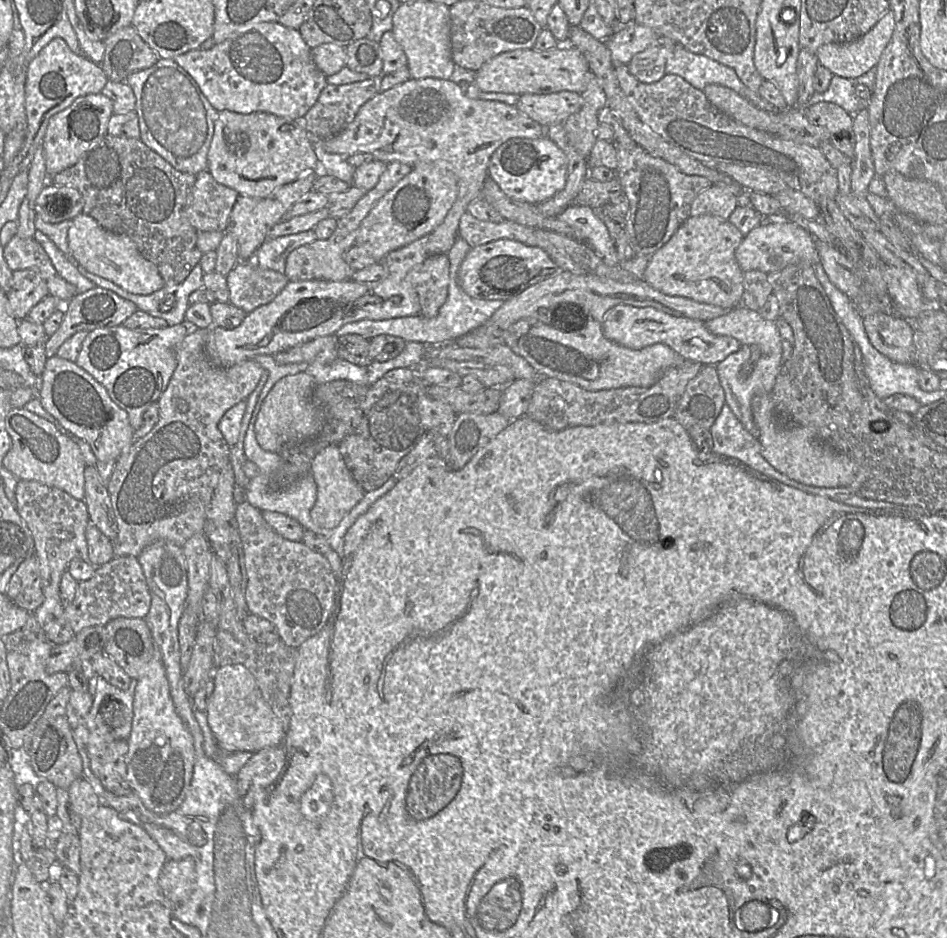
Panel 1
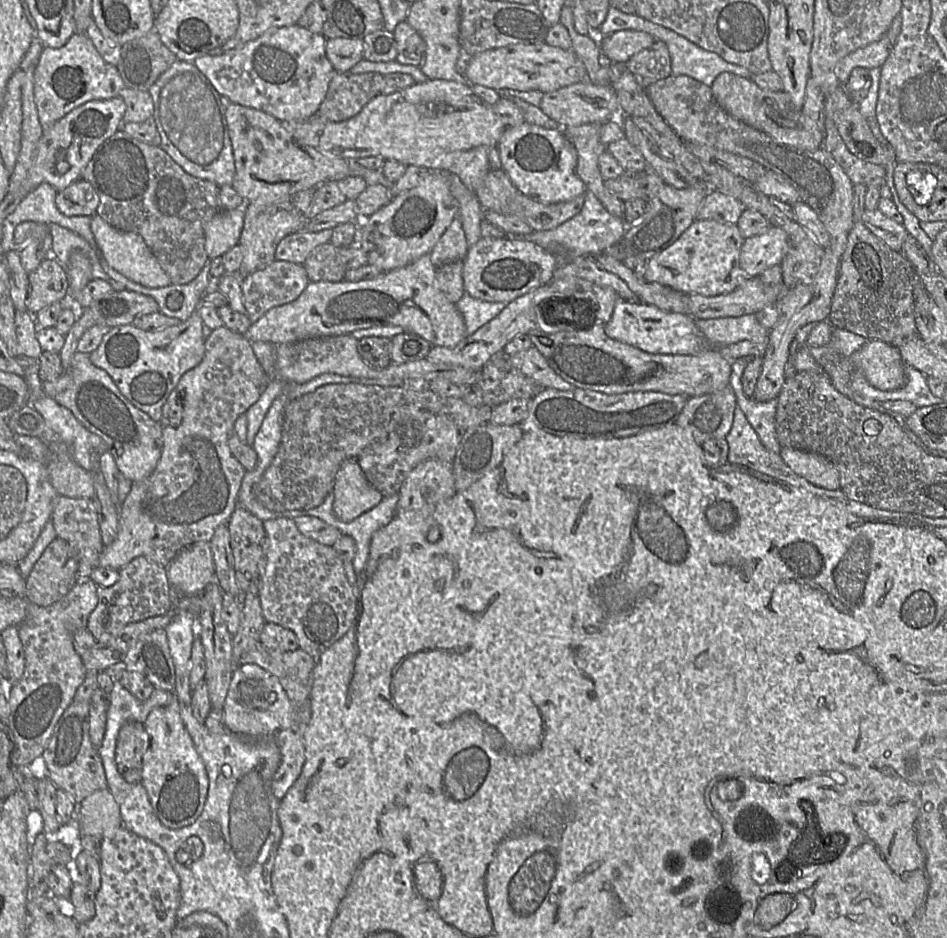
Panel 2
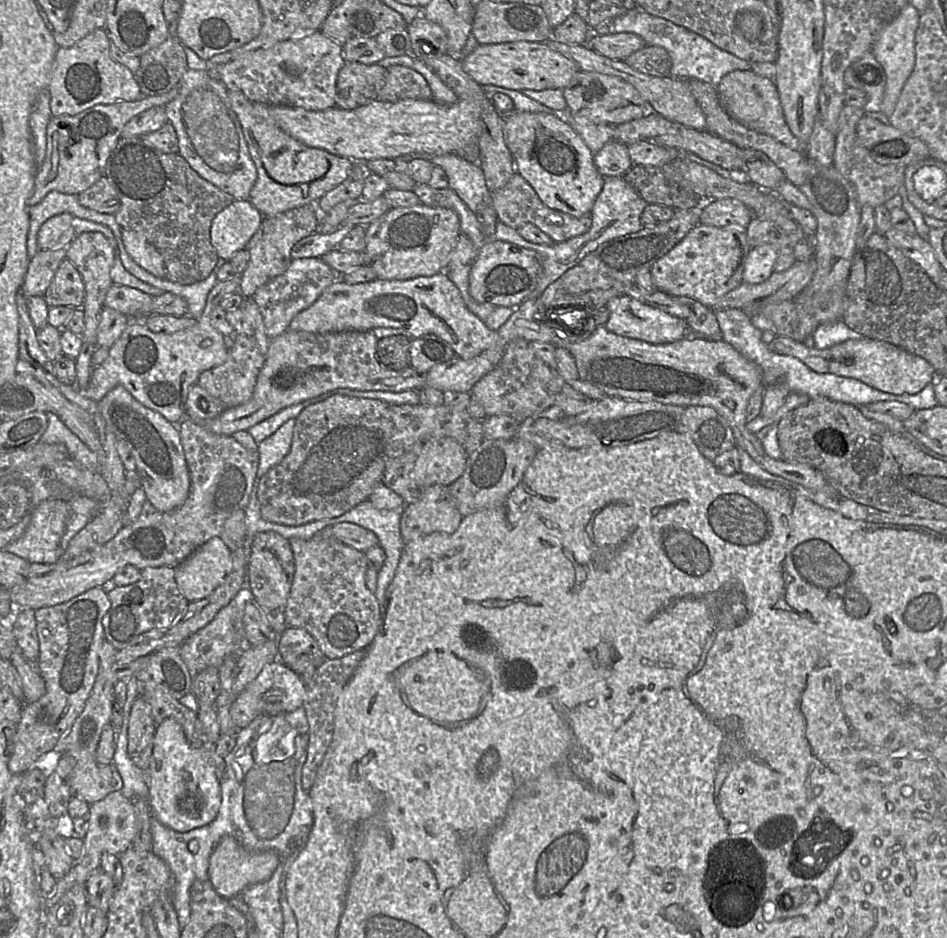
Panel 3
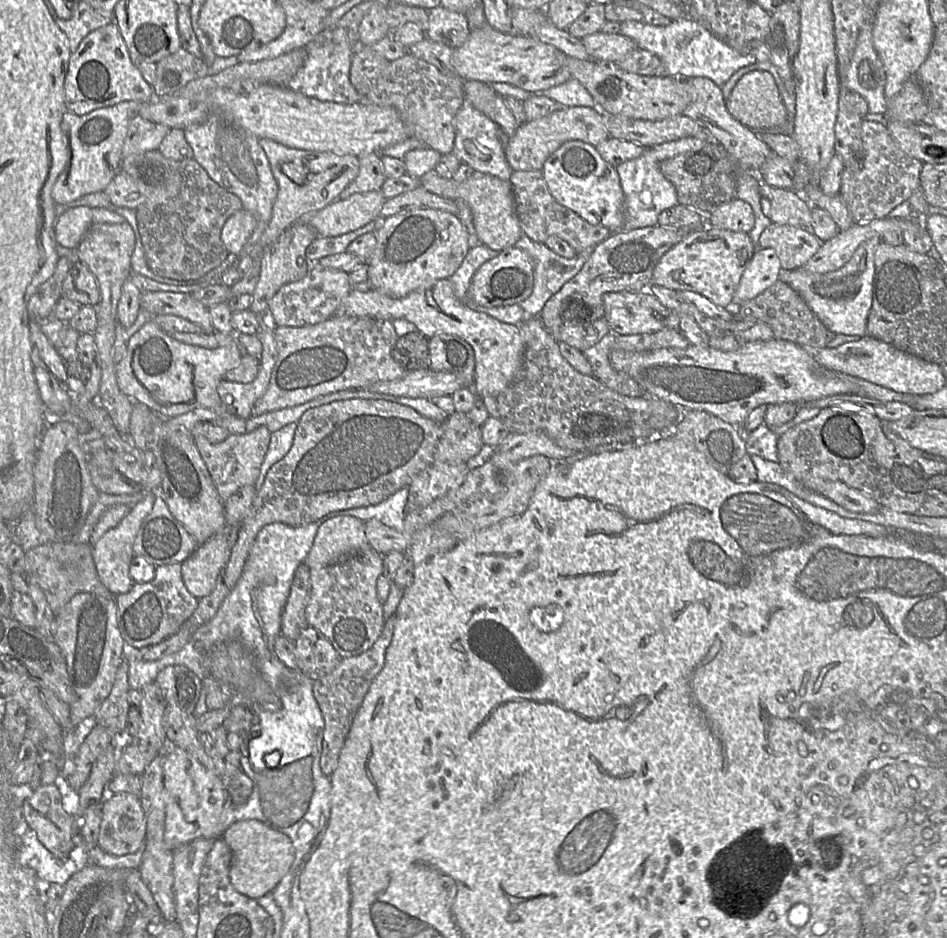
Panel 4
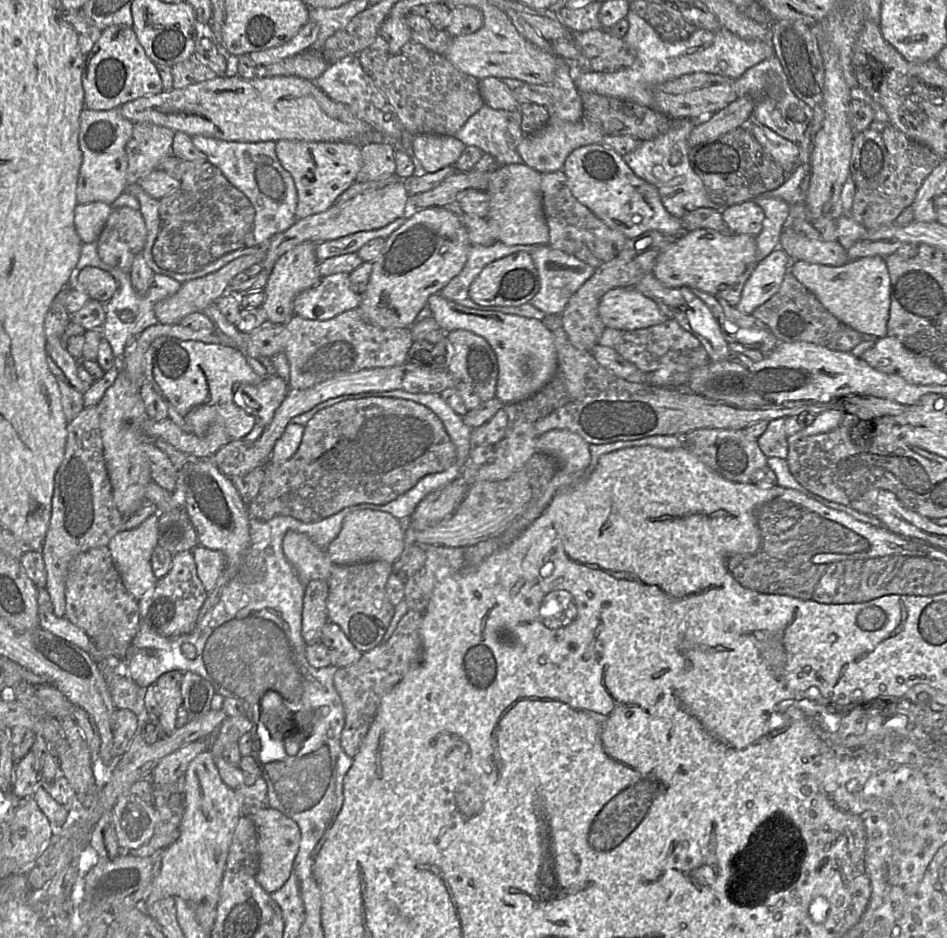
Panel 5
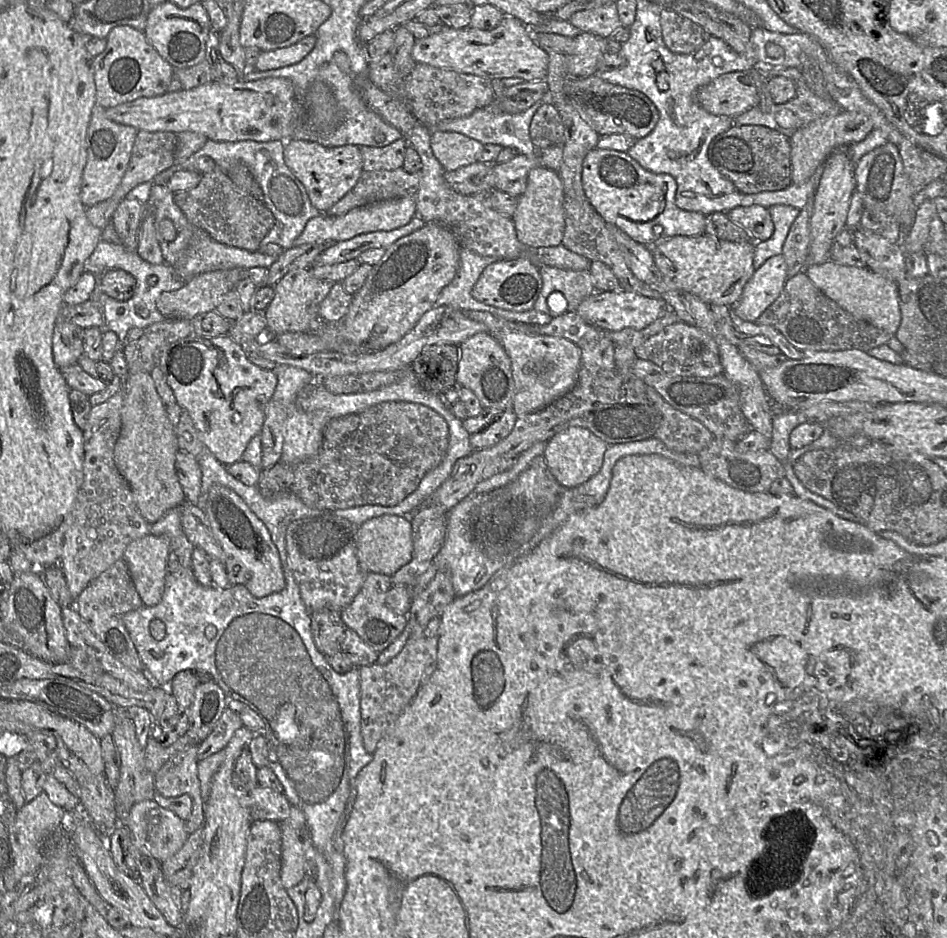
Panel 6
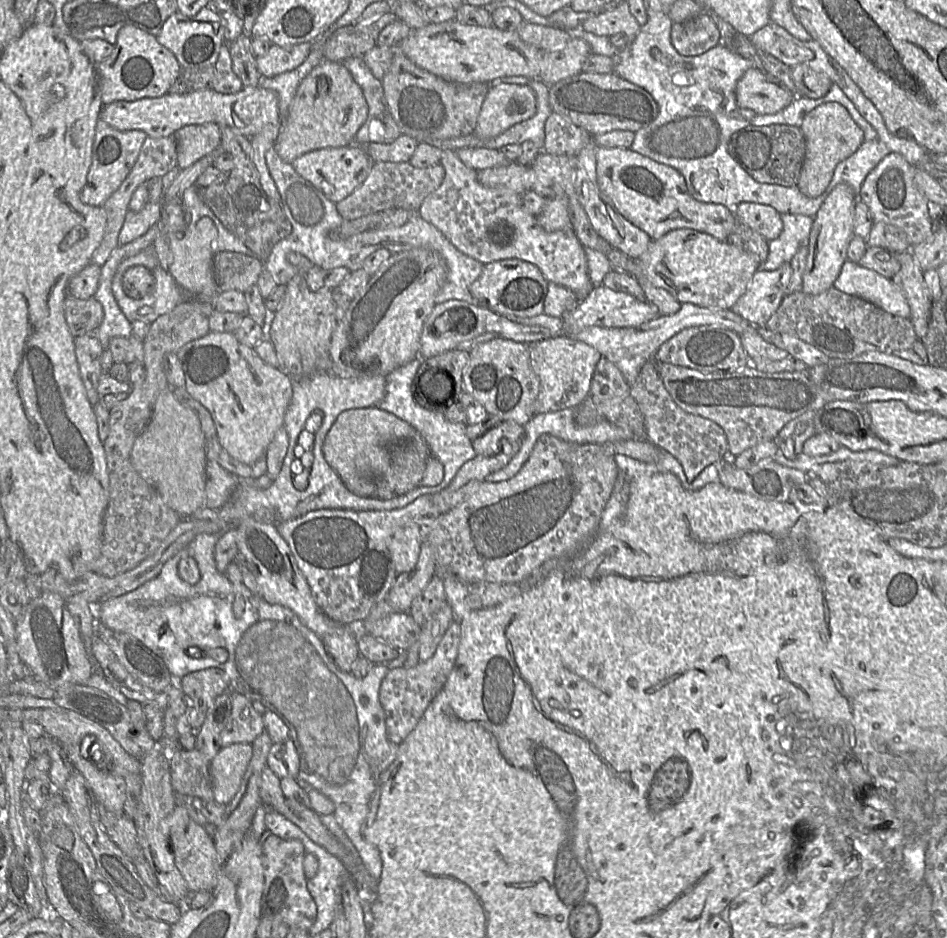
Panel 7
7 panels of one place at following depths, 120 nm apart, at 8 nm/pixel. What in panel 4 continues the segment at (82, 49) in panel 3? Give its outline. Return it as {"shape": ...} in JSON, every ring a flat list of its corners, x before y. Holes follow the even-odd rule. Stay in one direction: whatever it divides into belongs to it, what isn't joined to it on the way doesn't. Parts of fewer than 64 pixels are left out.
{"shape":[[114,22,90,32,71,53,64,81,67,112,85,115,123,101,149,102,155,97,160,96,154,95,152,85,134,65,123,36]]}

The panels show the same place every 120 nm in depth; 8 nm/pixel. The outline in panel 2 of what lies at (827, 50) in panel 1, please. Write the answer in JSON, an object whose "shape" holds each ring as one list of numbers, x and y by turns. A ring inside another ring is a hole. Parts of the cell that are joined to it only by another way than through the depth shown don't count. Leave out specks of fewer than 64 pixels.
{"shape":[[887,35,880,40,862,47,840,60,835,66,835,74,841,84,848,81,851,71,856,67,873,69,881,67,886,61,891,44]]}

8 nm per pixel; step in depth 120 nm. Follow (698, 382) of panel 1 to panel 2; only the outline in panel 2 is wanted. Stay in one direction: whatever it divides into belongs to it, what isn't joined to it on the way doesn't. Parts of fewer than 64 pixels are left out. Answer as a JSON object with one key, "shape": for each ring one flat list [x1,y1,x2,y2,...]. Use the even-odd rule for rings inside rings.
{"shape":[[731,386,723,390,701,396,689,397,676,423,686,429,701,446,708,439,725,439,731,430,734,411,737,407,736,396]]}

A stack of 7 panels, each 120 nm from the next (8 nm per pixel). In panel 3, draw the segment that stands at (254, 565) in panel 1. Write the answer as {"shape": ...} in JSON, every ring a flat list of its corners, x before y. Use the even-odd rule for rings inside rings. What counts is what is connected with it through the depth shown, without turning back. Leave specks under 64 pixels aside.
{"shape":[[325,527,322,532,310,539,289,538,295,561,295,574,285,610,288,627,306,630,317,641,326,658,340,658,358,650,366,649,377,635,382,622,382,607,366,584,366,574,370,567,364,551,341,543,331,537,331,530]]}

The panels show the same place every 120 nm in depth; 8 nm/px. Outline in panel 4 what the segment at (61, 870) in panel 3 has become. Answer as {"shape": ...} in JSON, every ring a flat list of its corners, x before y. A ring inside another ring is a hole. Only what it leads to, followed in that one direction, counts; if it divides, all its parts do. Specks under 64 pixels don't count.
{"shape":[[55,784,37,788,24,802,22,817,28,827,36,833,44,848,58,859,67,858,75,844,83,844,82,836,76,835,77,825,75,816,67,813,63,808,62,794,59,786]]}

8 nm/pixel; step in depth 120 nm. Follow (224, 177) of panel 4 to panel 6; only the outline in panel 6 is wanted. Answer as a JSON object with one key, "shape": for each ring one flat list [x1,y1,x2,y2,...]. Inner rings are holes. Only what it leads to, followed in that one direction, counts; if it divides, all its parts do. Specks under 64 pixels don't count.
{"shape":[[208,139,205,145,193,157,209,156,217,167,228,172,235,164,243,163,247,166,254,180,261,189,261,201,272,212,275,224,264,237,261,244,269,244,264,254,279,256,281,247,284,250,294,247,294,241,302,233,306,223,321,214,310,202,303,184,297,179,284,162,285,141,274,140,257,142,253,140,214,141]]}

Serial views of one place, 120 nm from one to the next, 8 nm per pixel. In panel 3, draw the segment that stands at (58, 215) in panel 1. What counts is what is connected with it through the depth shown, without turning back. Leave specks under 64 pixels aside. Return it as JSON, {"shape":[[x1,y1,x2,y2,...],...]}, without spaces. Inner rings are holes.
{"shape":[[103,177,78,194,77,198,82,206,99,213,114,215,120,207,120,201,115,189]]}

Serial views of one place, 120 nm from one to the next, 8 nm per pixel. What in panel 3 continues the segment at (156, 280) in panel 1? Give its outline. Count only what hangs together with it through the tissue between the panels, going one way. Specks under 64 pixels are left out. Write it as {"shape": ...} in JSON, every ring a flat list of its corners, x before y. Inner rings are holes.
{"shape":[[121,229,121,242,125,251,141,268,158,278,166,279,161,256,146,243,141,233]]}

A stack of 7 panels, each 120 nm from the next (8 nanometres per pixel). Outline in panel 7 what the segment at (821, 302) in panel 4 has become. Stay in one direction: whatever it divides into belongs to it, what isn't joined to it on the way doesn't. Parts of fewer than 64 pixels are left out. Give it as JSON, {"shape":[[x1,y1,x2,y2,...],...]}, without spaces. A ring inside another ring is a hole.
{"shape":[[847,260,833,287,858,296,895,316,910,318,911,308,902,290,892,279]]}

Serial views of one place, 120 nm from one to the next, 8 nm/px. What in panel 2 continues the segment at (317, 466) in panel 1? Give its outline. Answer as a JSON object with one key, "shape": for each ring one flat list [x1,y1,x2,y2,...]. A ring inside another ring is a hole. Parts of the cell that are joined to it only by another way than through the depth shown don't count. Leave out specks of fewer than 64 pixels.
{"shape":[[356,459,342,463,331,490,333,514,343,522,350,522,380,503,384,495,366,479]]}

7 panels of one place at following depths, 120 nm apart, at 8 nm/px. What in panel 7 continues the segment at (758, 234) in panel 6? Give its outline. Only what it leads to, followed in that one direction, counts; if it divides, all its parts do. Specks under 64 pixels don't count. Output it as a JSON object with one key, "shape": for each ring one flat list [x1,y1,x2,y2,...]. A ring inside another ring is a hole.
{"shape":[[743,202,732,211,739,223,749,227,768,242,778,238,782,233,781,214,773,207,759,203]]}

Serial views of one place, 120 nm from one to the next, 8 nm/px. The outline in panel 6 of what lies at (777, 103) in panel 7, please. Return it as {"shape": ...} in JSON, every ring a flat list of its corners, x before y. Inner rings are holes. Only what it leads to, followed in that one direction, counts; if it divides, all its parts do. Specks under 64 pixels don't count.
{"shape":[[758,68,726,73,700,87,695,99,710,114,736,118,758,106,768,79]]}

